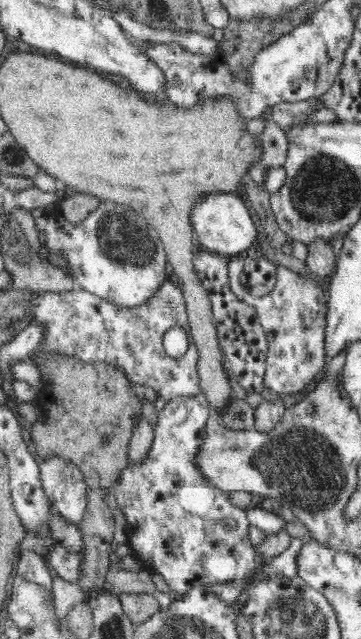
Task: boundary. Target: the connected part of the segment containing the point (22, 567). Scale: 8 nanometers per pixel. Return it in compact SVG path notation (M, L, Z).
M22 550L18 559L16 575L21 576L26 581L37 583L51 593L49 599L51 607L54 607L56 601L53 596L53 579L49 569L43 564L41 555L37 552Z

